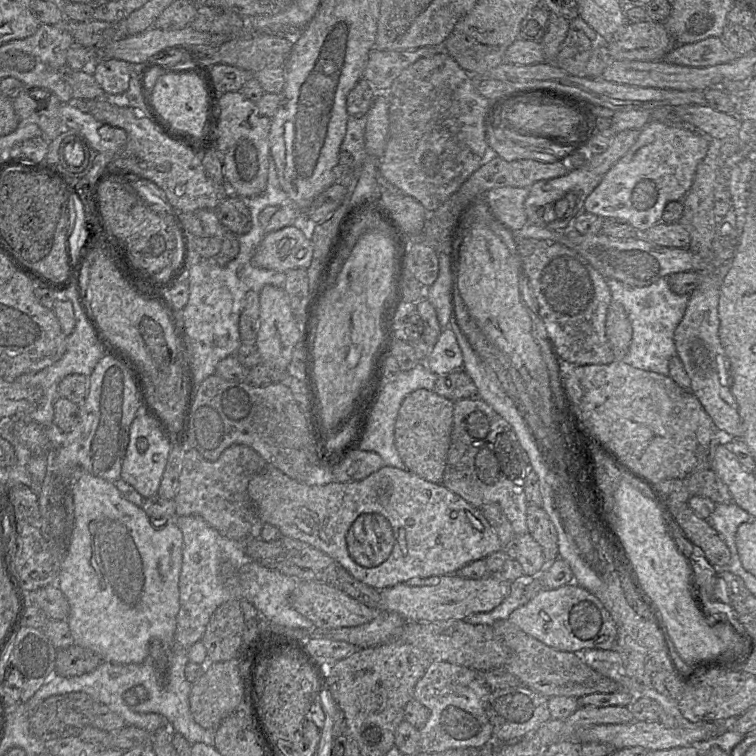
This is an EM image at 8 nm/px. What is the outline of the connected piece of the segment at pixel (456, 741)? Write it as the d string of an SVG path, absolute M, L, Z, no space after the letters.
M433 661L413 690L413 699L429 710L429 719L418 729L420 751L433 754L450 749L483 747L493 741L492 725L485 711L491 689L477 671L444 661Z

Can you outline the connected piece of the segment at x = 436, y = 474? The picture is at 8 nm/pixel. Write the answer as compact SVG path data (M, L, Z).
M418 389L401 403L394 427L395 446L407 470L434 484L442 484L453 423L454 401L434 391Z

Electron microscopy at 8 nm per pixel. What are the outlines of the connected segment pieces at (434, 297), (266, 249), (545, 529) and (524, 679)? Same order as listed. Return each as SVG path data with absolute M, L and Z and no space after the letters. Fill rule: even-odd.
M438 252L439 271L434 283L425 288L424 297L434 307L440 327L446 328L450 322L450 289L452 266L450 257L445 252Z
M292 225L268 233L251 258L254 267L284 272L307 269L312 261L313 244L304 232Z
M533 504L526 508L528 533L543 551L546 563L558 558L557 533L546 512Z
M497 620L492 624L497 636L509 649L504 669L516 676L521 685L546 697L581 697L592 693L622 691L621 685L586 665L575 653L555 650L529 636L509 620Z

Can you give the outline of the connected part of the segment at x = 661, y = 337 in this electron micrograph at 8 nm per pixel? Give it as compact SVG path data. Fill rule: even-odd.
M667 277L644 287L630 286L613 278L606 278L606 283L612 300L624 307L632 327L631 344L621 361L638 369L669 376L669 361L676 355L674 332L686 311L690 294L673 292Z

